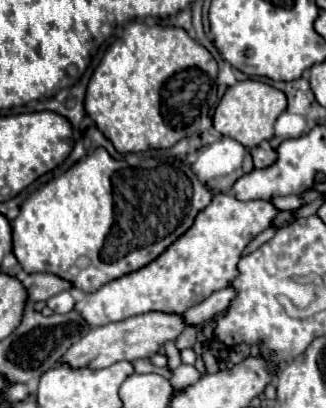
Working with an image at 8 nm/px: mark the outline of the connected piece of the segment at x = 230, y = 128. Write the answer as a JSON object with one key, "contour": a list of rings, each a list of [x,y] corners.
{"contour":[[[243,80],[235,86],[227,88],[225,96],[221,98],[215,114],[213,114],[213,128],[227,136],[237,140],[239,144],[251,148],[259,146],[263,140],[269,140],[273,136],[273,122],[275,118],[285,110],[285,94],[269,84],[263,84],[259,80]]]}

